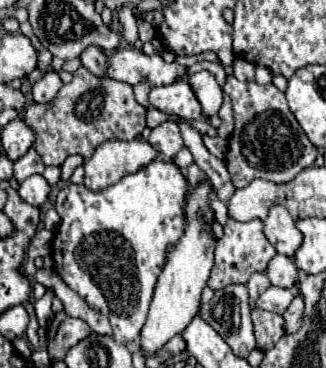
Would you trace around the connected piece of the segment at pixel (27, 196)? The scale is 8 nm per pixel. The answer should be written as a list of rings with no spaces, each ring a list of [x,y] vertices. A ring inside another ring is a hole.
[[[32,175],[18,185],[18,193],[20,193],[22,201],[26,201],[34,207],[40,207],[48,199],[50,185],[42,175]]]

